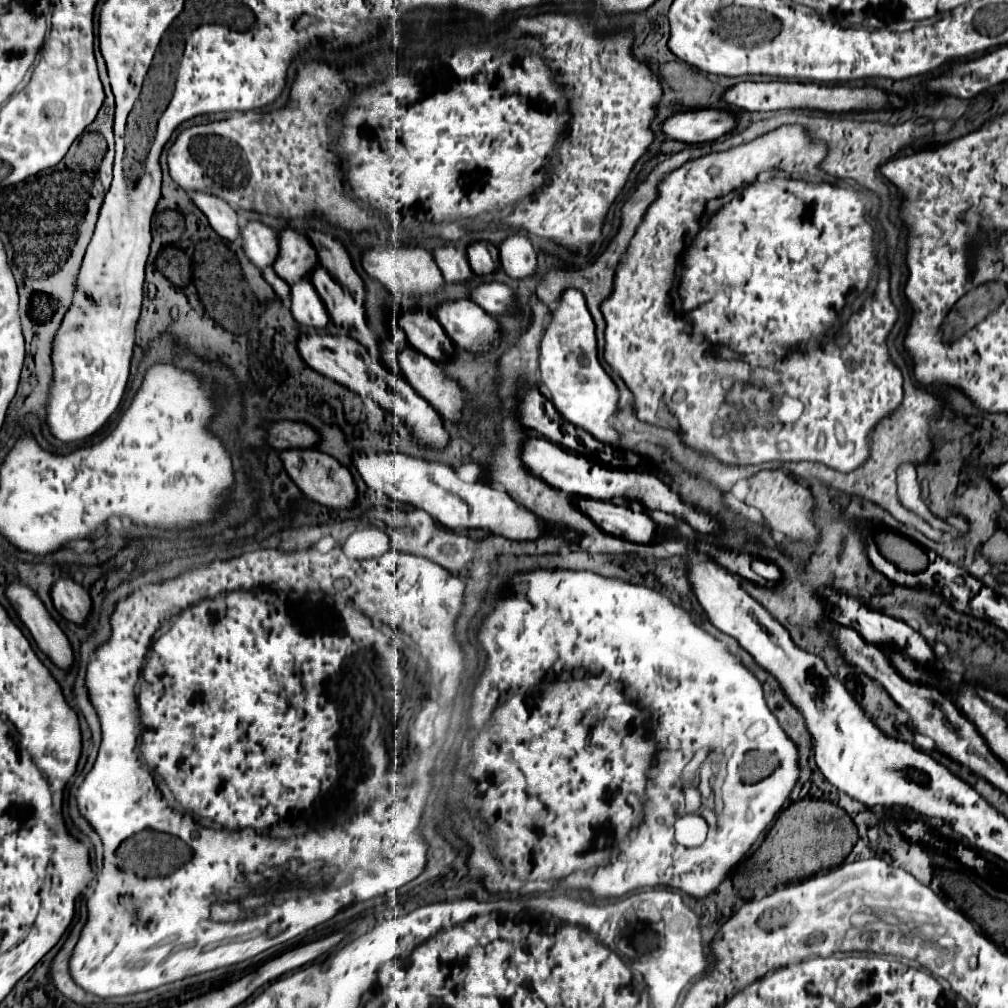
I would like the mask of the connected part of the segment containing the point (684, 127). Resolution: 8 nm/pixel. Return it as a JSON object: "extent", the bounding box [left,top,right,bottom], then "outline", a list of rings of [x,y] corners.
{"extent":[661,109,737,143],"outline":[[[717,109],[679,111],[661,123],[661,131],[675,141],[707,143],[729,133],[737,123],[737,115]]]}

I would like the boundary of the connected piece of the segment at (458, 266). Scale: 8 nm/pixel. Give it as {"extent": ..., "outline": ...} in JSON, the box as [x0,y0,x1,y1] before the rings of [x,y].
{"extent":[433,247,471,283],"outline":[[[437,247],[433,251],[433,257],[435,257],[435,263],[441,269],[445,281],[449,281],[449,283],[463,281],[471,275],[471,267],[467,263],[465,253],[455,247]]]}

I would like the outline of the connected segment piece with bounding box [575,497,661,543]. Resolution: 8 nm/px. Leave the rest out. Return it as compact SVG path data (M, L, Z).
M575 499L575 505L605 533L633 541L633 543L651 543L661 541L657 525L639 509L627 505L615 505L611 501L595 499Z

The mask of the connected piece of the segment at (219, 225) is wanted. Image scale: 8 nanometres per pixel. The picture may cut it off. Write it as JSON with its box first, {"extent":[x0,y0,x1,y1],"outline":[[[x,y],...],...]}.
{"extent":[189,191,239,241],"outline":[[[191,191],[189,197],[205,213],[205,217],[211,223],[211,227],[223,239],[229,239],[229,241],[237,241],[239,239],[237,213],[227,205],[227,201],[215,197],[211,193],[199,193],[199,191]]]}

